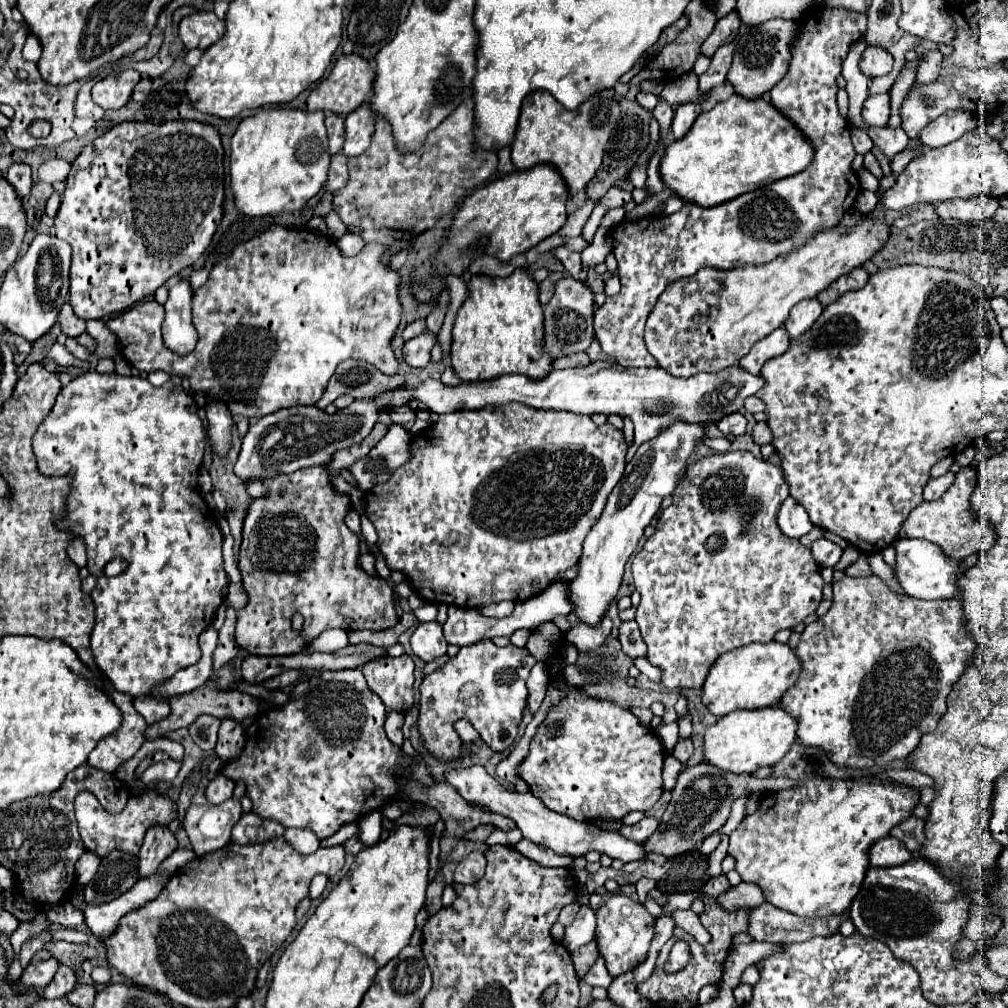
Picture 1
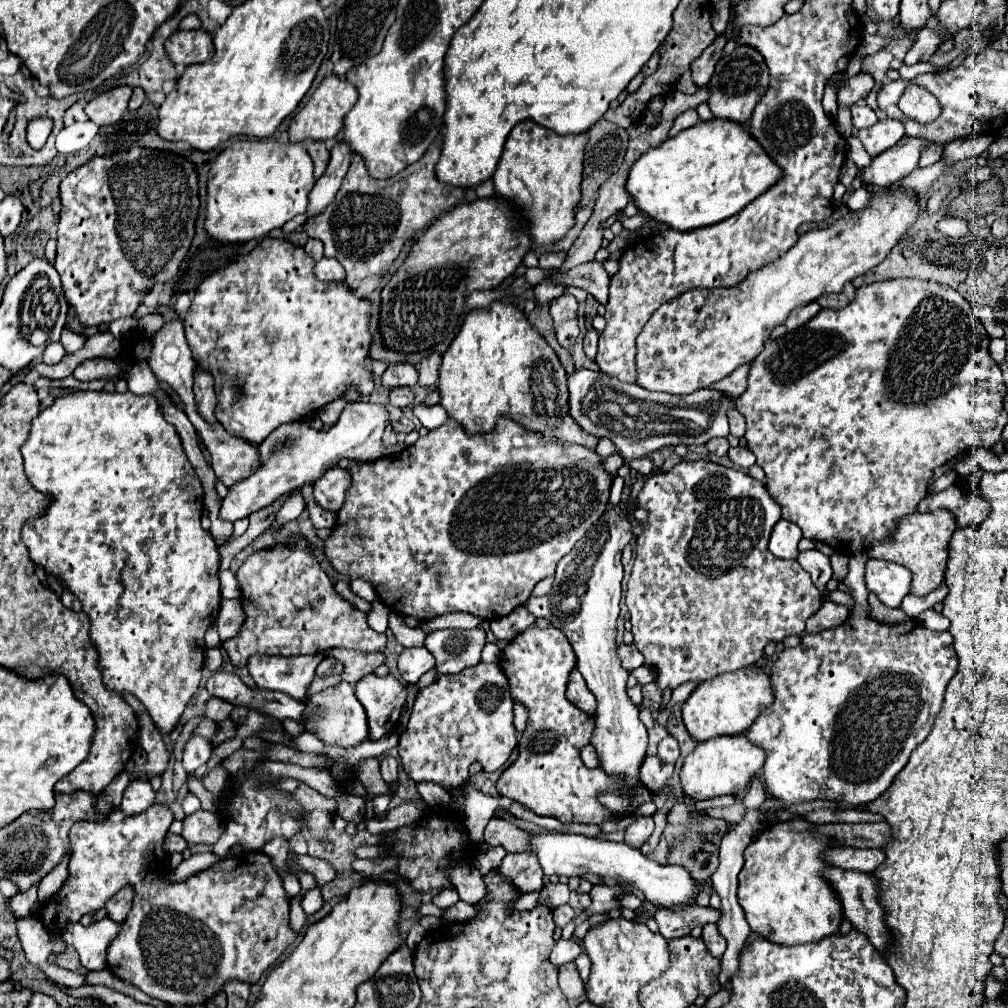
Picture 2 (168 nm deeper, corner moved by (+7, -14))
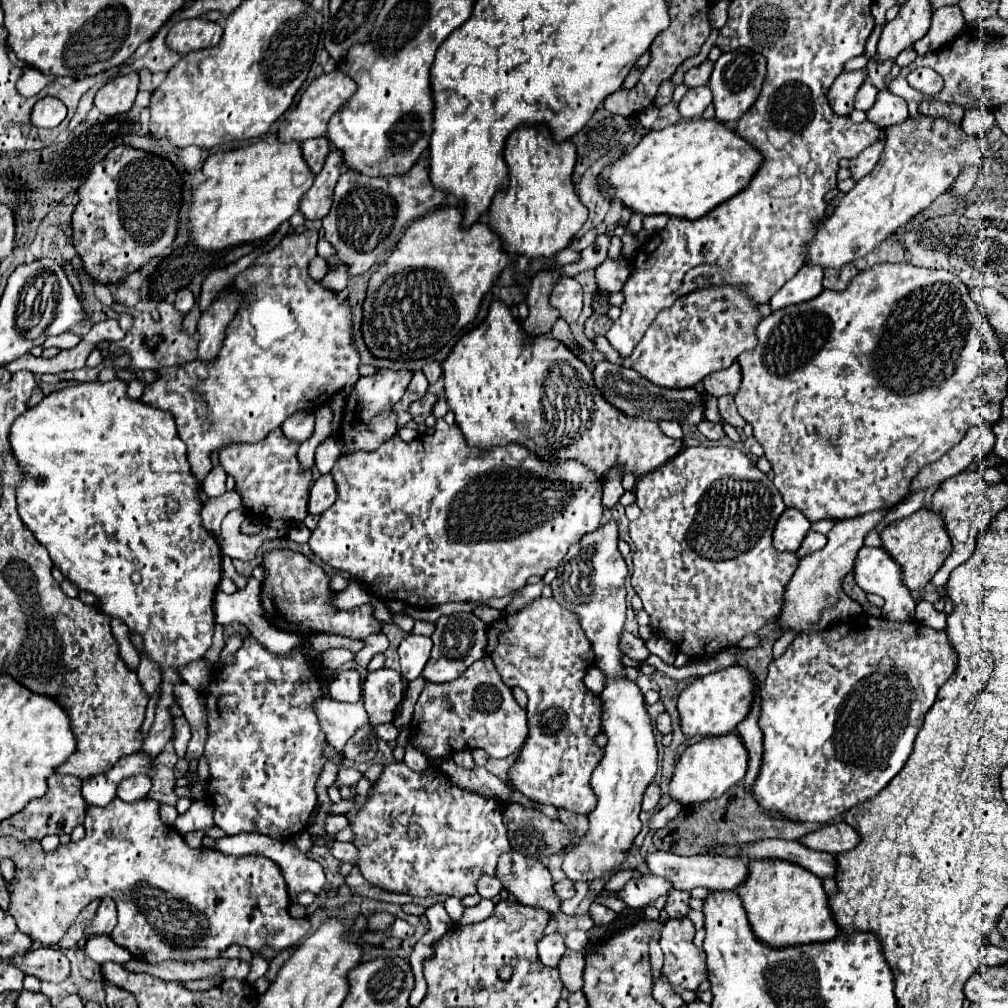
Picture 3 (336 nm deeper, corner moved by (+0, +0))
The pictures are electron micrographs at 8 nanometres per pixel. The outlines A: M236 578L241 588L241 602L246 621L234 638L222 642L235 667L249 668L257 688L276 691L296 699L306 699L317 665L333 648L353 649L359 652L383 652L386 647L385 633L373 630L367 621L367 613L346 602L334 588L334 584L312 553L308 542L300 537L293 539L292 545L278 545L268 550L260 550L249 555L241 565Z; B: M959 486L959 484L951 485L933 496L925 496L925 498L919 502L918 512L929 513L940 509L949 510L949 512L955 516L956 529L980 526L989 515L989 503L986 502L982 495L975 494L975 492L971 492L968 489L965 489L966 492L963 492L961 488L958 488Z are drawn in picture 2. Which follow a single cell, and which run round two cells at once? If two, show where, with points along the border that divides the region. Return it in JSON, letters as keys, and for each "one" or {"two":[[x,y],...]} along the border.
{"A":{"two":[[325,654],[323,652],[285,656],[253,654],[247,660],[247,665]]},"B":"one"}

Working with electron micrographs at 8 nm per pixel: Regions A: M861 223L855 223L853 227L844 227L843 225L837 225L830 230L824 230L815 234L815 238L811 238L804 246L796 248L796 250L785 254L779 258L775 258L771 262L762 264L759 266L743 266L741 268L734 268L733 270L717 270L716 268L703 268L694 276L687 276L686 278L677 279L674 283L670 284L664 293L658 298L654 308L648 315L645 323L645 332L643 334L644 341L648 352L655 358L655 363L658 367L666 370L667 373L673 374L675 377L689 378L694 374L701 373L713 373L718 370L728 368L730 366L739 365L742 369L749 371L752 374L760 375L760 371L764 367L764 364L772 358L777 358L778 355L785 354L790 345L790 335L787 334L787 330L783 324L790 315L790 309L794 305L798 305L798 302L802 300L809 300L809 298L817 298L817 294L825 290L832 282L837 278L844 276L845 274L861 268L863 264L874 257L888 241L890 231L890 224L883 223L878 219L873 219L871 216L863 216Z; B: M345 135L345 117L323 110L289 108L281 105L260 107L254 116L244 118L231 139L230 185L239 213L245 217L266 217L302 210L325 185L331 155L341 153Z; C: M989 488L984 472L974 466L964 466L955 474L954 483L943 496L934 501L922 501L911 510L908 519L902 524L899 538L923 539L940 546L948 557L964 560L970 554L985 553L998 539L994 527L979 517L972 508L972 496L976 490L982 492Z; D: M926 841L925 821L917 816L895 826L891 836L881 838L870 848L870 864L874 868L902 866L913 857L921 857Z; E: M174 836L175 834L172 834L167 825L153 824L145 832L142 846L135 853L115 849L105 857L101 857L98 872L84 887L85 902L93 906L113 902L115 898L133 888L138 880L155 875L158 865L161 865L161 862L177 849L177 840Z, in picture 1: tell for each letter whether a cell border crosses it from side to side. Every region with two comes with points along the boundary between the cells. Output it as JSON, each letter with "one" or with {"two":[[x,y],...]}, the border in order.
{"A":{"two":[[783,325],[778,326],[759,339],[739,360],[739,364]]},"B":{"two":[[325,113],[324,124],[328,139],[328,149],[331,154]]},"C":"one","D":{"two":[[891,836],[897,837],[913,856]]},"E":{"two":[[135,852],[138,857],[138,875],[141,878]]}}

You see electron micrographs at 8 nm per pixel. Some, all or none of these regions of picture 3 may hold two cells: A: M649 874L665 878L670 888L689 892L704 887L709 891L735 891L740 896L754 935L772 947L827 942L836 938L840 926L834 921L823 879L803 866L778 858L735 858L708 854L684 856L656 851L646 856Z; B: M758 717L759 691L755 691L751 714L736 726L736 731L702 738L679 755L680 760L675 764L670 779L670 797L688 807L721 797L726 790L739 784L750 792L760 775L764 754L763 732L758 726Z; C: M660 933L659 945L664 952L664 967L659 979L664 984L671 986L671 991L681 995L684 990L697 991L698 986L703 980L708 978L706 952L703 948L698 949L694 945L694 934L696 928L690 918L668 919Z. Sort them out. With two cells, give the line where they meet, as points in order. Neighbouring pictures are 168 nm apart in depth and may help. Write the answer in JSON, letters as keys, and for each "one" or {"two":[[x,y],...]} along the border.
{"A":{"two":[[748,860],[745,878],[735,891]]},"B":{"two":[[736,731],[748,753],[747,767],[741,781],[742,783]]},"C":"one"}

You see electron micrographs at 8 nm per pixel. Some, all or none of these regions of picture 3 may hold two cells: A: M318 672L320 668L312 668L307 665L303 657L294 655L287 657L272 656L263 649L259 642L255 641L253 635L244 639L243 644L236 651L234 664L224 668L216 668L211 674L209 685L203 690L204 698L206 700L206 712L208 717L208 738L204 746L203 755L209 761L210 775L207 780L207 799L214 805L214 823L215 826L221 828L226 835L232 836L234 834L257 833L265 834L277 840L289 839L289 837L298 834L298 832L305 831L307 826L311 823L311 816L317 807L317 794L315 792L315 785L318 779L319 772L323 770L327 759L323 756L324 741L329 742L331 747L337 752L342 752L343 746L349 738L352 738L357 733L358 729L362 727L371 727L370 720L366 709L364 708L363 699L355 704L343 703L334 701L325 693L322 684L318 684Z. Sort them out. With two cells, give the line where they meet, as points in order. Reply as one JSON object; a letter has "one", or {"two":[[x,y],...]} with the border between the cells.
{"A":{"two":[[324,692],[313,701],[311,708],[326,740]]}}

